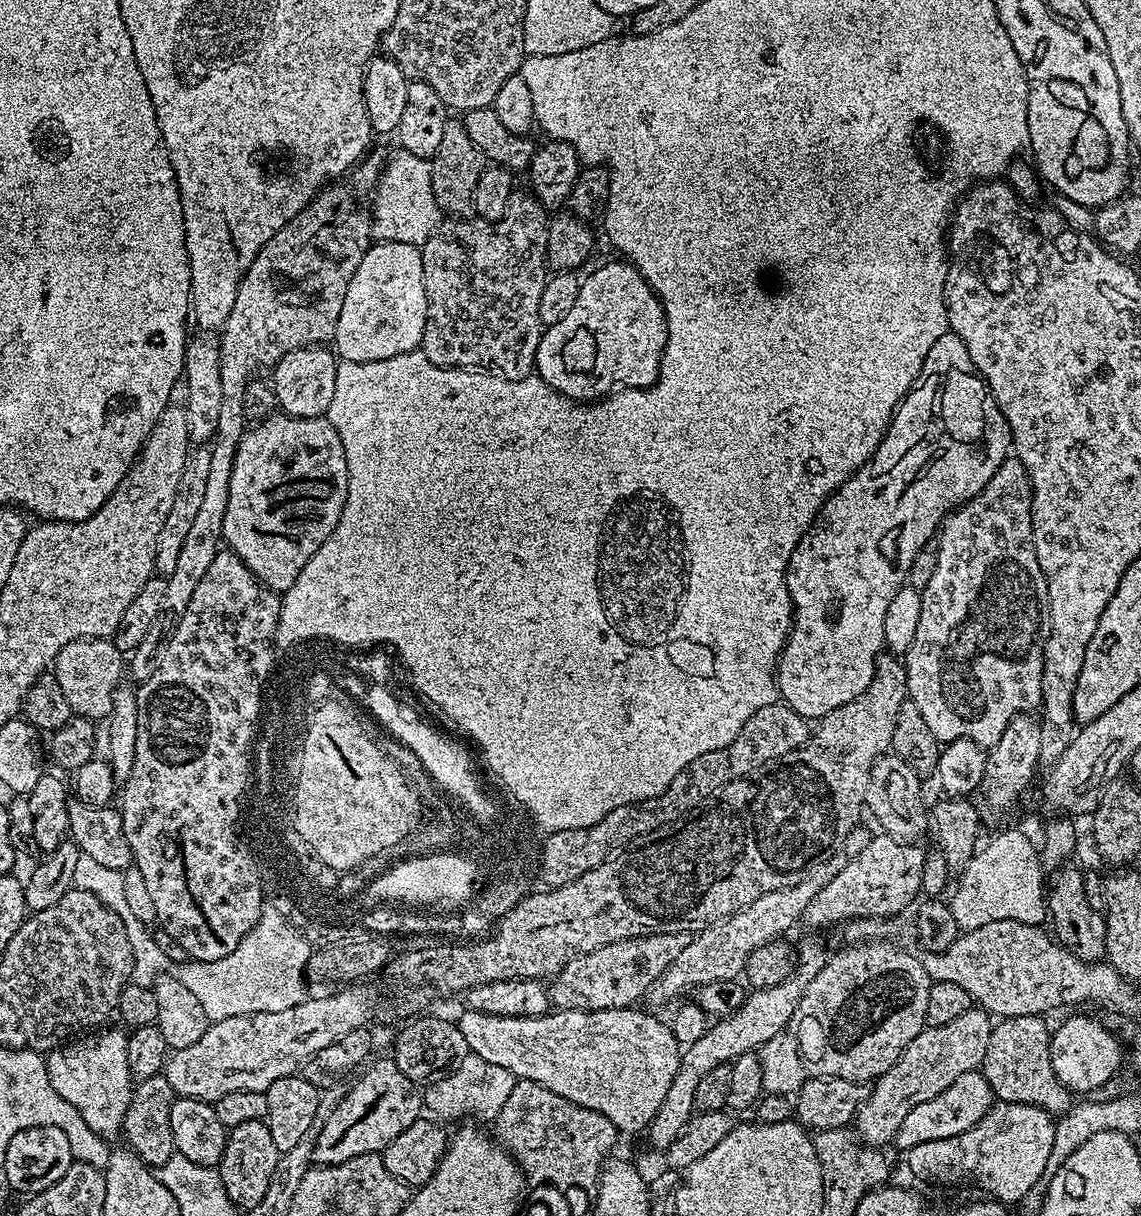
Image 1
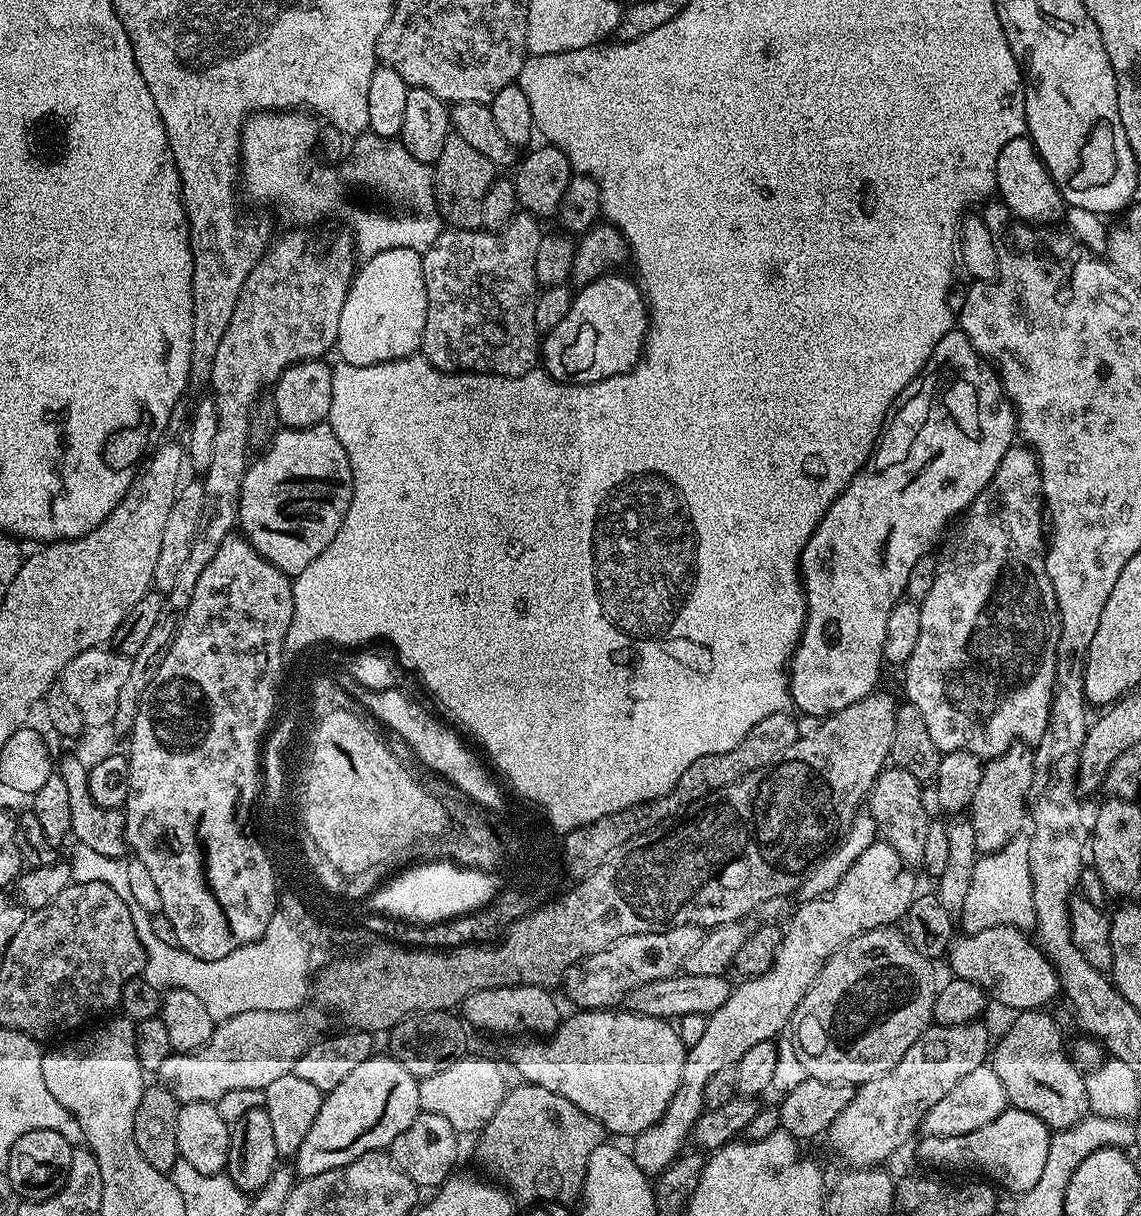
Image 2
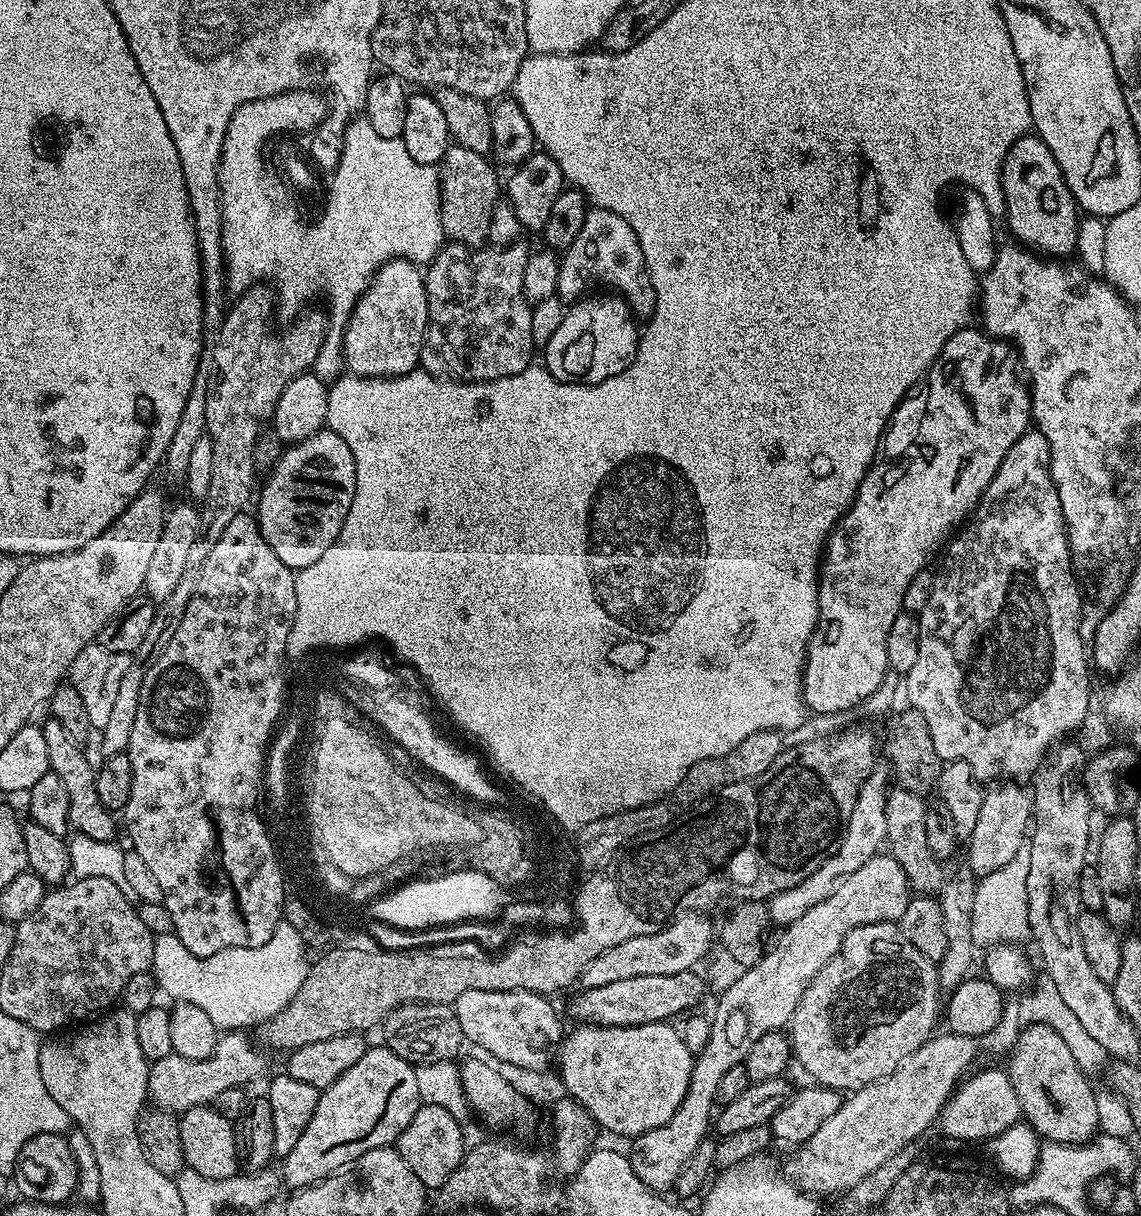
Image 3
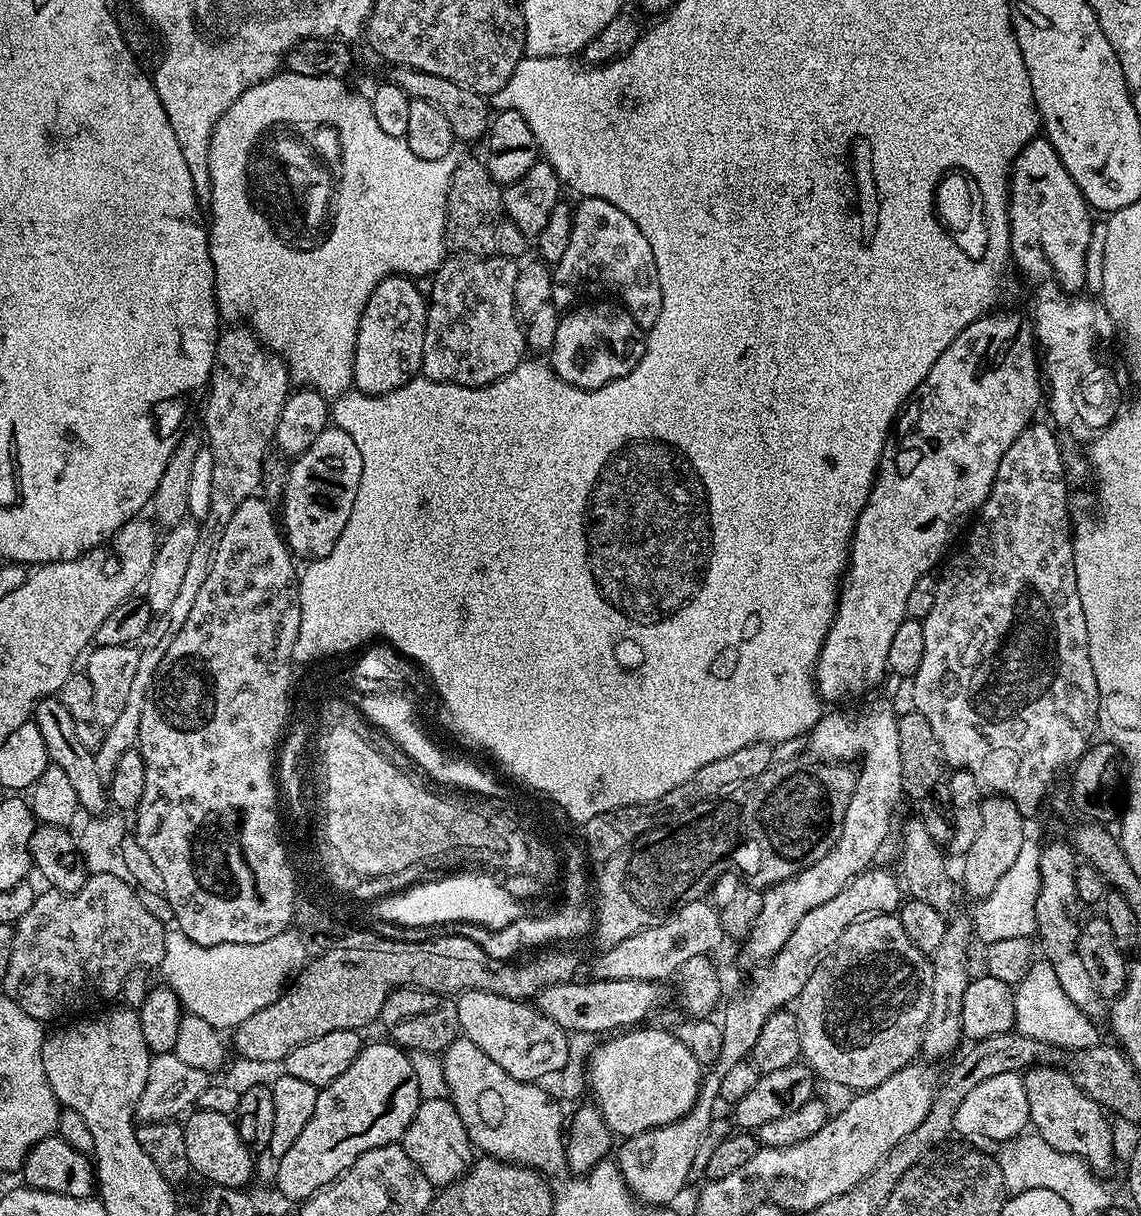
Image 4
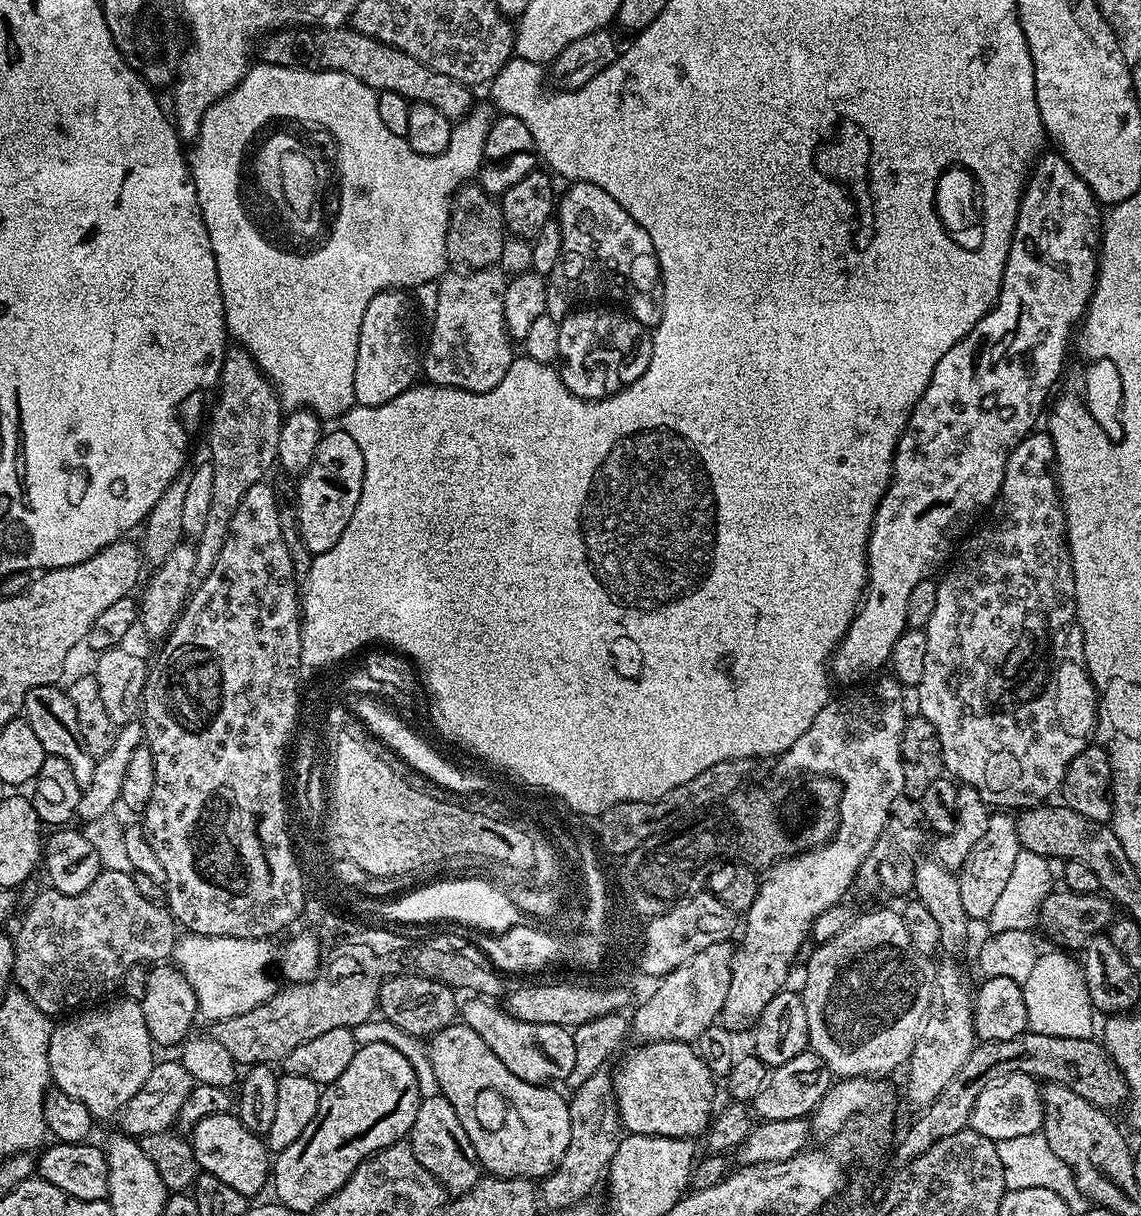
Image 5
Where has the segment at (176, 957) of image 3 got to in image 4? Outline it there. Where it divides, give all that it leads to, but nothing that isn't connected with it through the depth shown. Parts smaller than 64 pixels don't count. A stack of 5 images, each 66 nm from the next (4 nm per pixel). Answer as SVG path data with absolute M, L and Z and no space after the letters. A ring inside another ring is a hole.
M179 930L169 931L164 938L164 957L158 965L158 972L164 975L163 983L180 999L185 1013L206 1018L217 1030L236 1029L250 1014L258 1014L258 1010L270 1006L286 987L276 978L282 970L280 966L272 966L274 970L258 978L234 978L234 970L238 968L236 950L238 944L198 946L198 942L190 942Z

